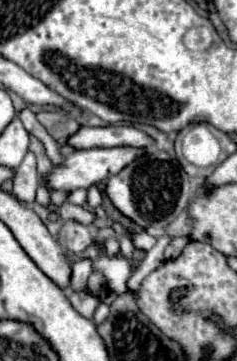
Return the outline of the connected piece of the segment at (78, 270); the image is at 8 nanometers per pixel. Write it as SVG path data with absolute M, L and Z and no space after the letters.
M89 259L75 261L73 267L71 267L71 283L69 283L69 287L73 291L77 291L77 293L83 291L83 287L87 285L89 275L91 275L91 261Z

